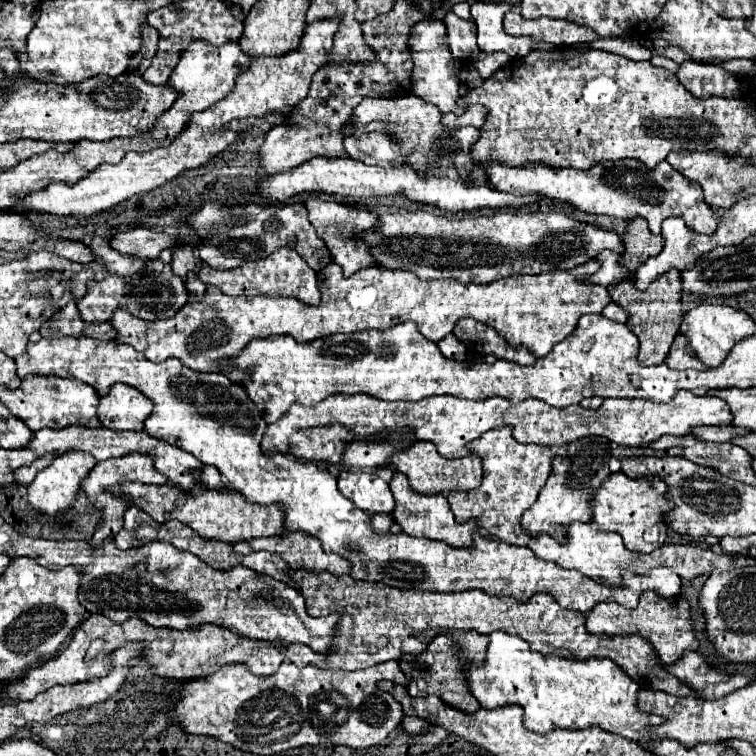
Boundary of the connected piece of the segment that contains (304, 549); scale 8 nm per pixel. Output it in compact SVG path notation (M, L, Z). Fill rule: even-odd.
M302 530L284 532L280 536L270 536L270 538L242 540L234 544L234 552L240 552L240 554L250 554L258 550L280 554L282 560L292 570L308 570L314 574L328 570L334 574L348 574L352 568L352 564L346 558L324 552L318 538L310 534L302 534Z

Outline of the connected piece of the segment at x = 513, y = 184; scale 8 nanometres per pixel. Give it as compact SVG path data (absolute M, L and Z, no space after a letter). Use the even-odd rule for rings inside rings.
M624 158L616 162L598 162L588 170L576 168L552 168L552 166L494 166L486 164L490 170L490 182L498 186L498 190L510 190L512 194L546 194L550 198L558 198L574 204L582 212L590 214L606 214L624 220L644 218L648 220L650 232L660 234L662 220L670 216L686 218L686 224L698 232L714 232L716 218L712 208L702 202L702 190L674 170L666 160L660 162L654 170L646 168L636 158Z

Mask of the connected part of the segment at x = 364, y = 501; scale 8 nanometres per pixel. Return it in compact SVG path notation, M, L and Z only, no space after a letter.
M340 472L338 490L362 510L368 512L394 510L394 498L388 484L374 472Z

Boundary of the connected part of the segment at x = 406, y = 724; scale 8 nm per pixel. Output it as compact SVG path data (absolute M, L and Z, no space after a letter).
M404 716L402 718L402 728L408 732L408 734L422 734L422 732L430 732L432 730L432 724L422 720L422 718L412 718L412 716Z

